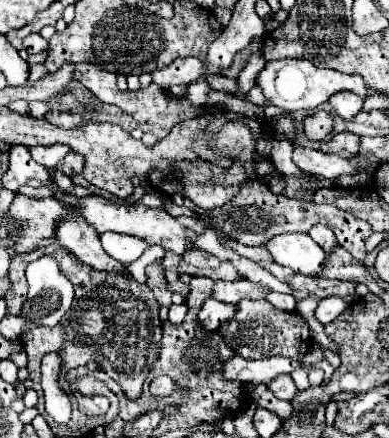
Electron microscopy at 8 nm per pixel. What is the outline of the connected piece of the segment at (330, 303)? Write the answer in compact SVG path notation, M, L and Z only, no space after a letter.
M327 297L327 299L323 299L323 301L317 305L315 317L317 317L317 321L319 321L321 325L327 325L327 323L331 323L335 317L339 317L339 313L343 313L345 309L347 309L345 299L341 299L341 297Z

